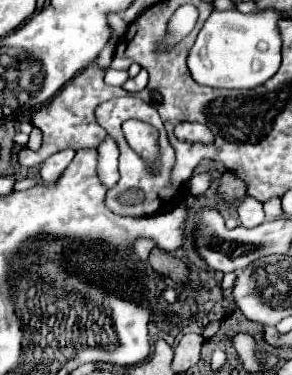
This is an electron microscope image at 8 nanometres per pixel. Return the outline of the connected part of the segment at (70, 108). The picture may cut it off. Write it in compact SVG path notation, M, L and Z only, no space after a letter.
M90 67L82 69L72 81L68 81L58 91L58 95L52 97L50 103L46 103L42 109L32 113L32 117L30 117L32 125L42 131L42 147L38 151L22 149L18 153L18 161L26 167L32 167L32 165L42 163L46 157L50 157L52 153L56 153L60 149L74 149L74 151L96 149L104 137L102 137L102 127L94 119L94 109L102 101L108 101L118 95L126 95L126 91L122 91L118 87L106 87L100 69L94 69L94 71L90 71Z

